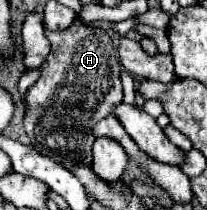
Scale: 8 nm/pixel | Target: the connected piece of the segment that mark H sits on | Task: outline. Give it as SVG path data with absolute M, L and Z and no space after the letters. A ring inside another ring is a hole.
M73 23L67 31L51 33L47 31L47 39L51 41L51 53L45 63L39 67L41 75L37 83L27 91L27 113L25 113L25 131L31 139L31 145L49 159L63 159L63 163L91 163L91 147L95 137L91 135L91 127L111 113L111 107L123 101L123 87L119 79L119 63L115 45L103 27L91 27Z

